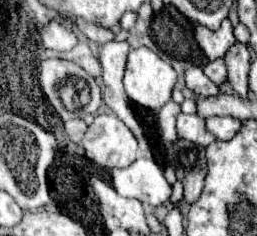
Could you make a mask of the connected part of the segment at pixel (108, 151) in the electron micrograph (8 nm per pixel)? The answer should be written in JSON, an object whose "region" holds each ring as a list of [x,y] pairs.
{"region":[[[115,113],[97,115],[79,145],[103,169],[127,167],[137,159],[137,139]]]}

